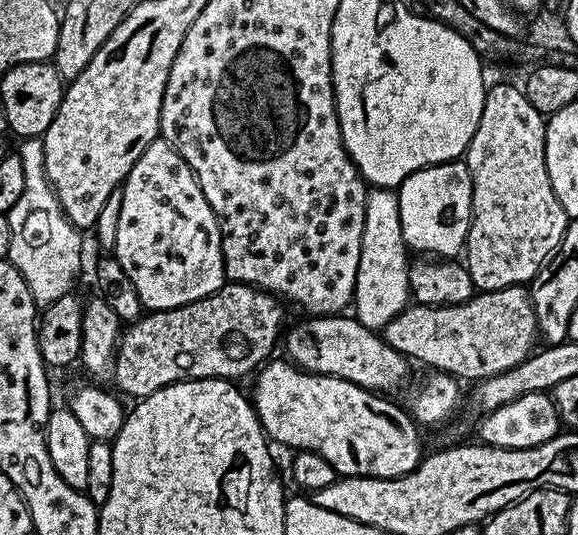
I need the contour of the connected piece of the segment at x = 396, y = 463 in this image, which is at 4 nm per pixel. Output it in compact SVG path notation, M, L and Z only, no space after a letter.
M290 360L275 361L268 361L254 375L255 398L253 394L255 415L263 425L263 433L272 443L280 442L283 446L292 446L292 451L295 452L311 450L329 460L336 475L348 478L400 478L419 467L425 454L422 444L419 443L420 427L404 407L403 411L387 399L390 397L366 390L364 386L358 386L349 380L310 374L307 370L299 369Z

